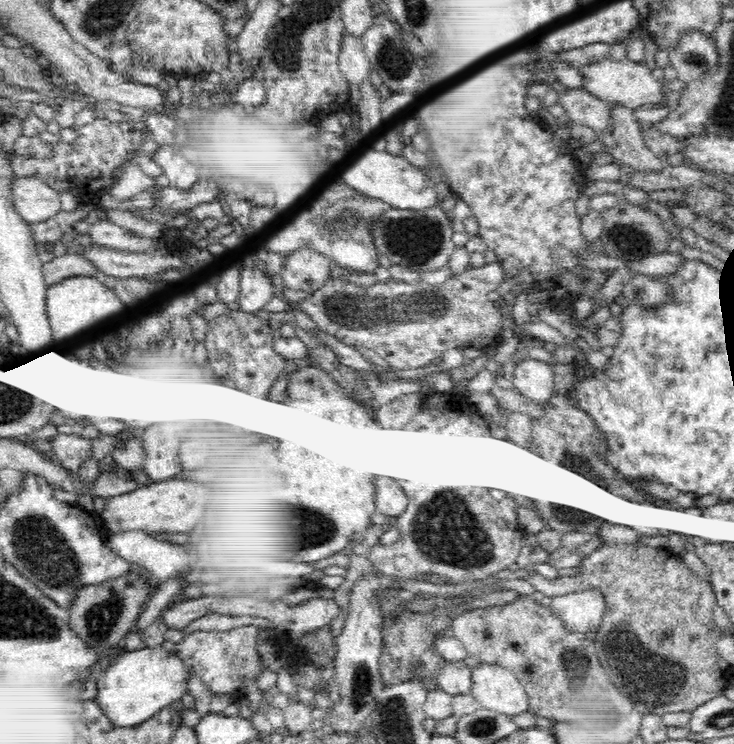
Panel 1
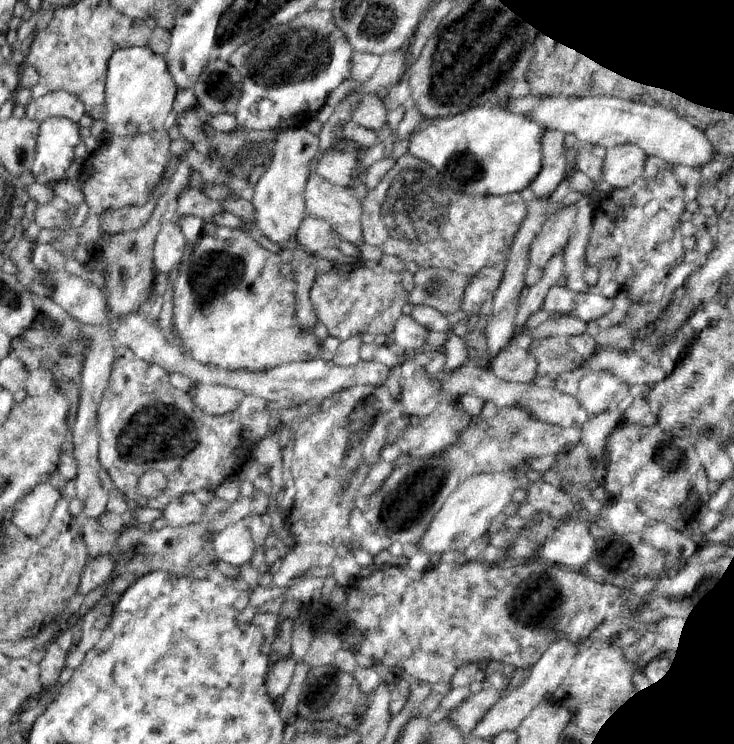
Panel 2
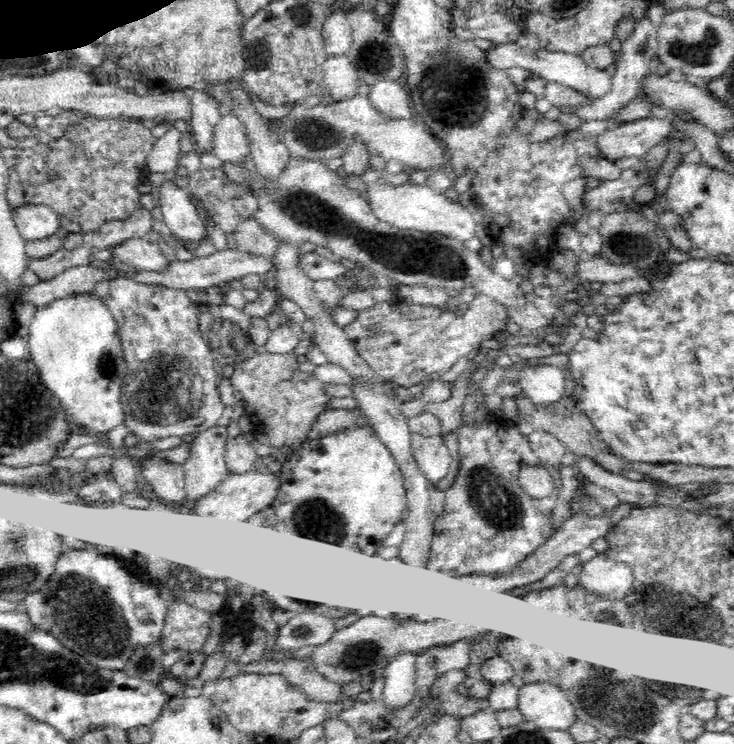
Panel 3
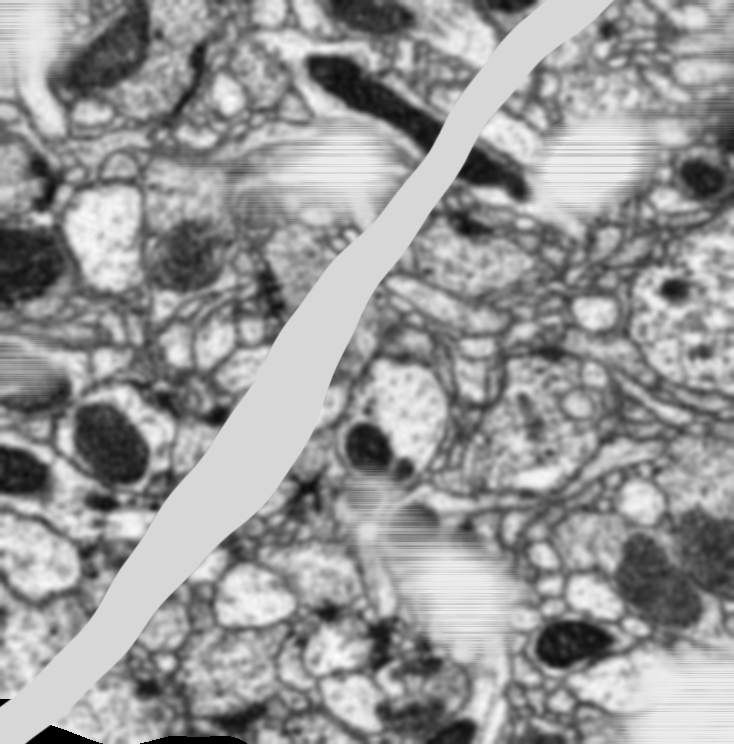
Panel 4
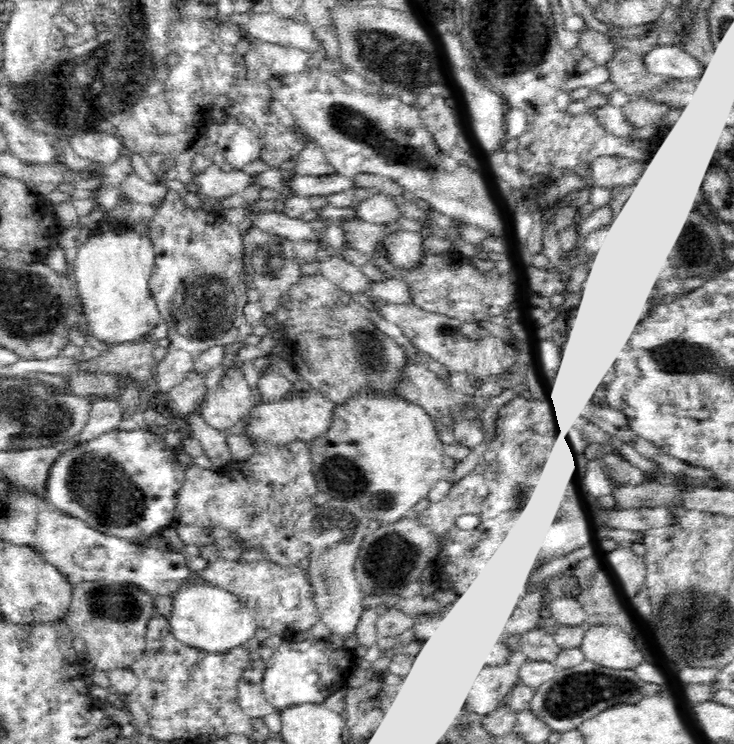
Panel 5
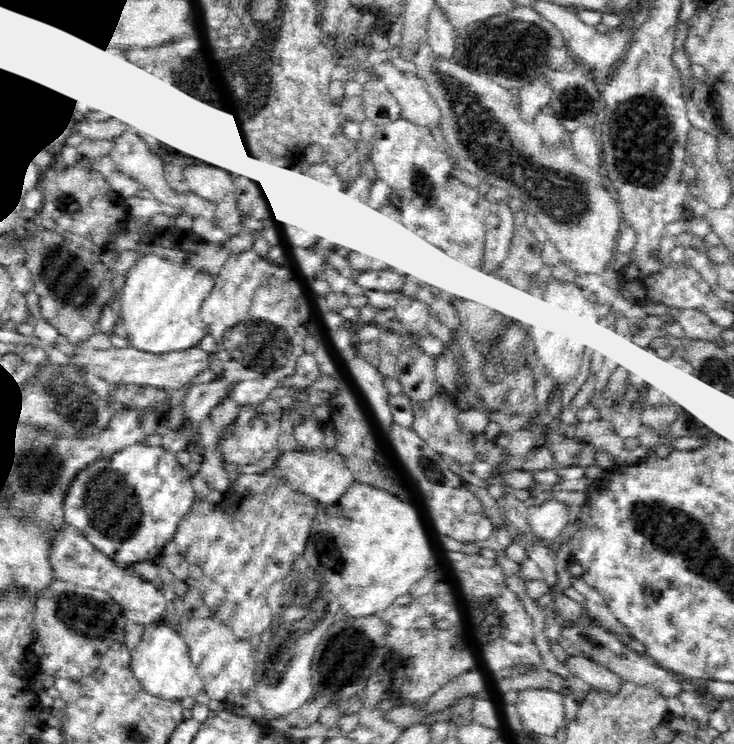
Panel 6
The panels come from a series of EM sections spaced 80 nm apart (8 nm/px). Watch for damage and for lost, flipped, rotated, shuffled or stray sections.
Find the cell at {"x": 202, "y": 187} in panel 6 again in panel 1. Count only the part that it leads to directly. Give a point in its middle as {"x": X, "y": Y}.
{"x": 36, "y": 201}

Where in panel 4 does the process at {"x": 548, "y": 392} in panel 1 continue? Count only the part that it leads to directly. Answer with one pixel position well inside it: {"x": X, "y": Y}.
{"x": 596, "y": 314}

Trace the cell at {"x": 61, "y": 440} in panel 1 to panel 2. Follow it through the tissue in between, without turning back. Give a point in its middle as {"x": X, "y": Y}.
{"x": 369, "y": 111}

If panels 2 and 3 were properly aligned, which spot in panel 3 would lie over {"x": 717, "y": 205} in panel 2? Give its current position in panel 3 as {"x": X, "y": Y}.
{"x": 19, "y": 122}

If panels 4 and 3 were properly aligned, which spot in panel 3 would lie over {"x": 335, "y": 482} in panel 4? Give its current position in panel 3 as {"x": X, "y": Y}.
{"x": 269, "y": 617}

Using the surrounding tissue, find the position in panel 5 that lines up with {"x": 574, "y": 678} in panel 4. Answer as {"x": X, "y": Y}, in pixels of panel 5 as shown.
{"x": 580, "y": 724}

